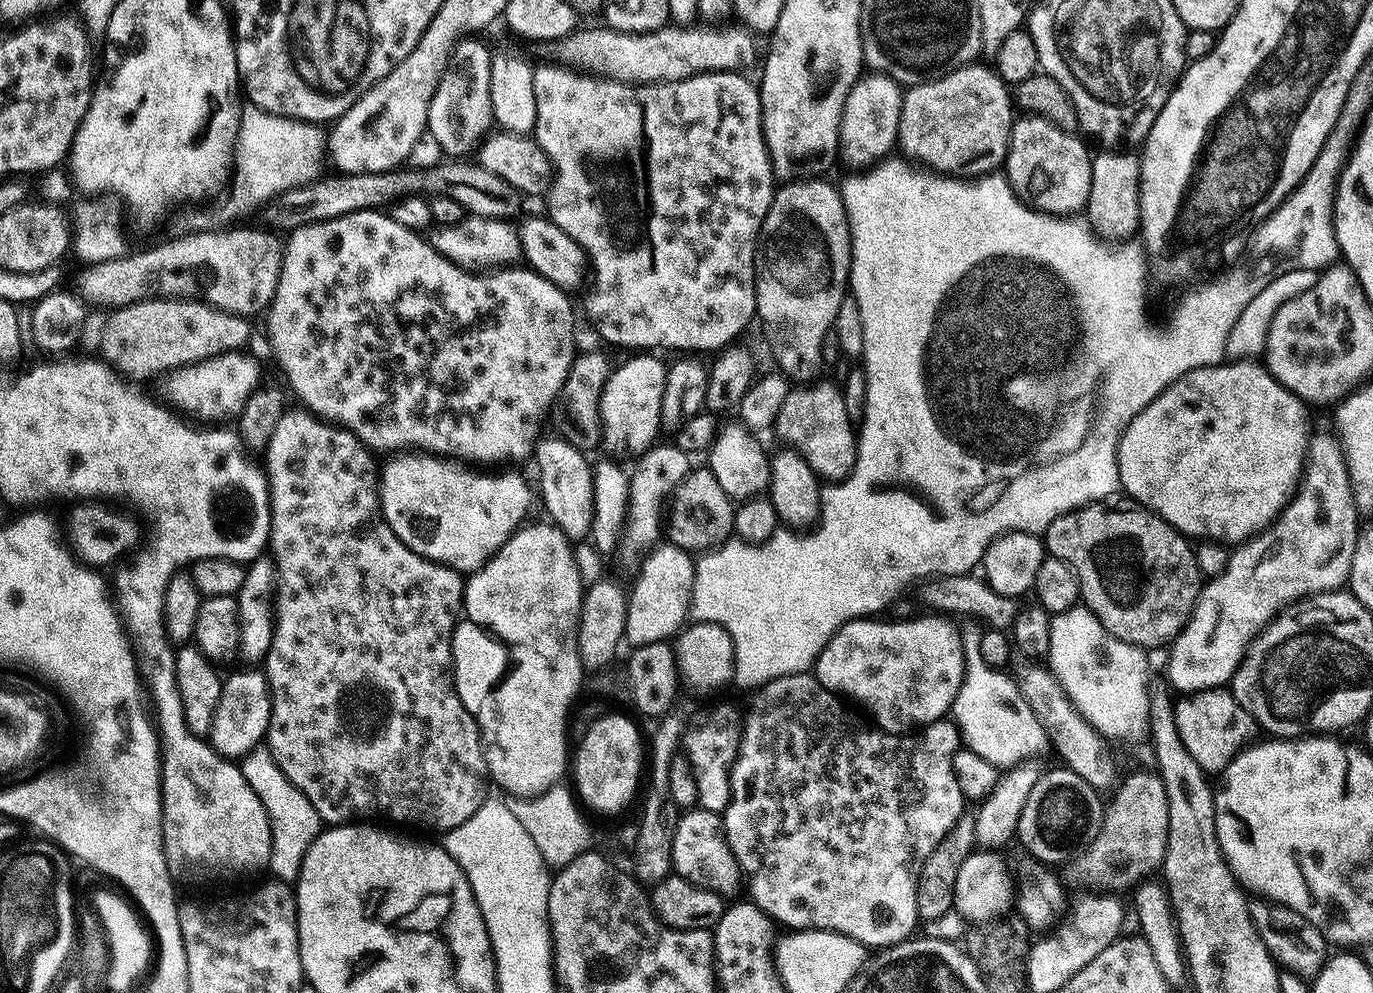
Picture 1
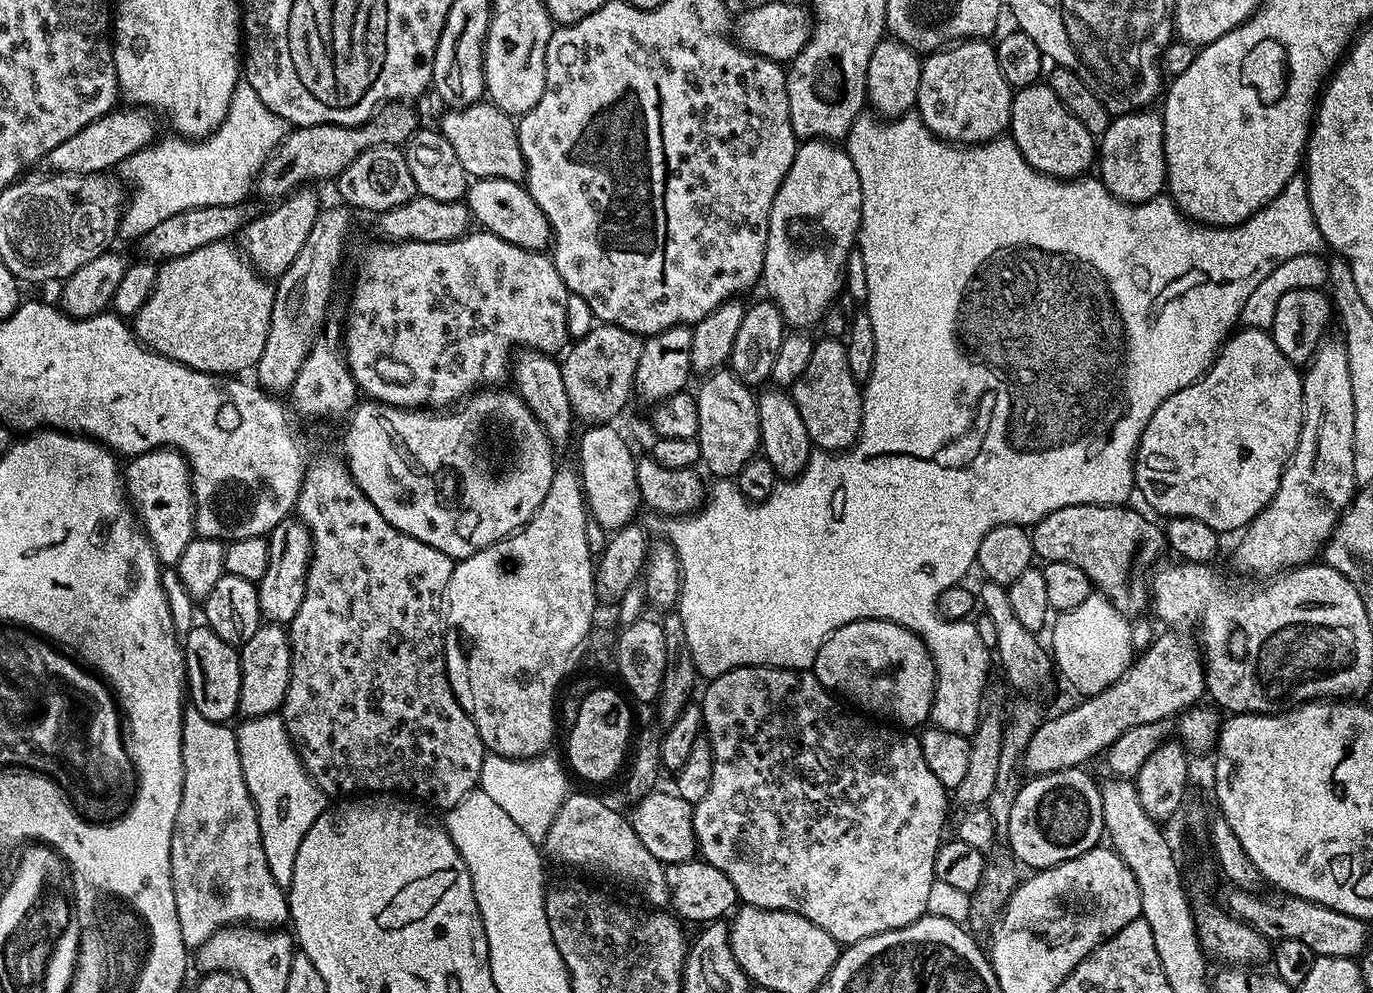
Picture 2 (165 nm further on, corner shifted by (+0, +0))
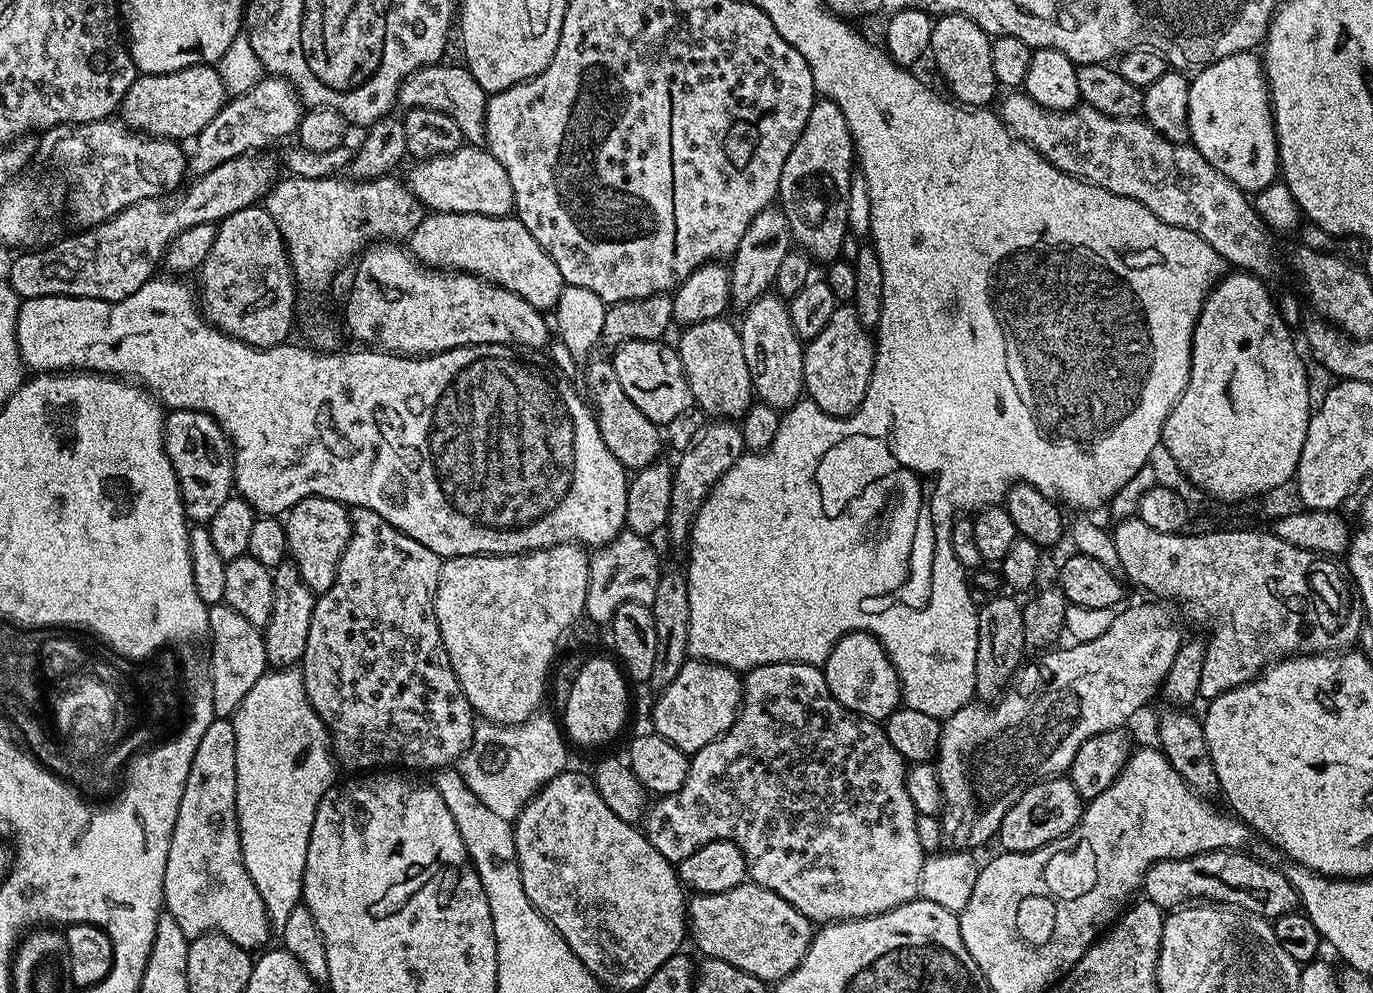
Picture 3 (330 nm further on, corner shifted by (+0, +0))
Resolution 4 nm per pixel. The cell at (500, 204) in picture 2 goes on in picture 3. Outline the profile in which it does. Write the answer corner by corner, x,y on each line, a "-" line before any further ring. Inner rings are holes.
461,146
452,155
436,156
416,162
412,165
412,173
406,177
406,186
432,212
457,212
458,214
482,214
483,216
511,216
514,202
514,186
510,186
510,178
506,170
502,170
502,162
494,158
480,146

